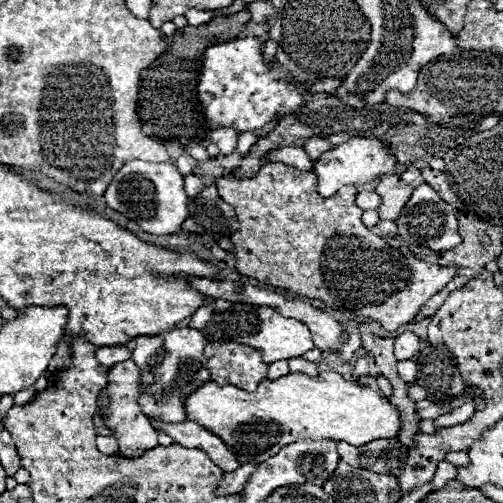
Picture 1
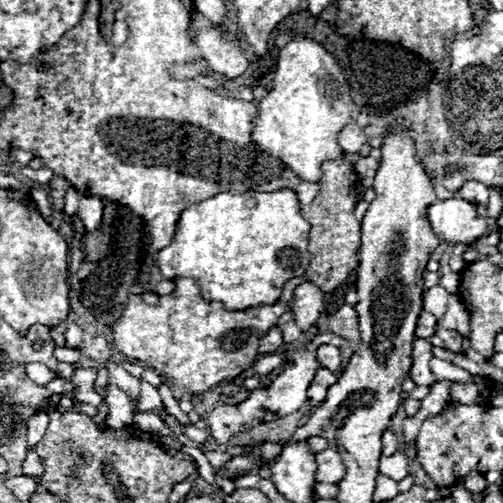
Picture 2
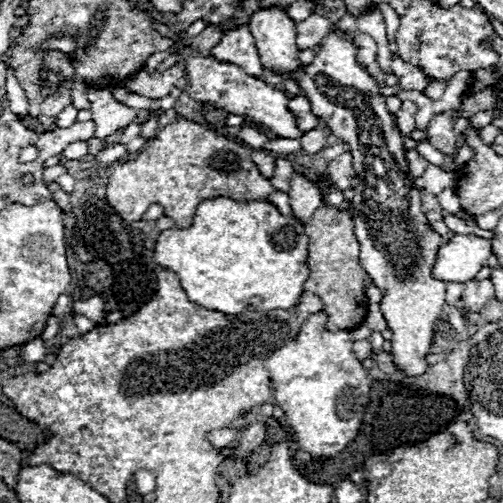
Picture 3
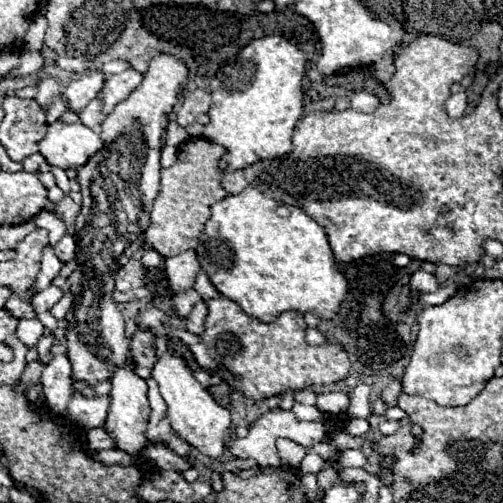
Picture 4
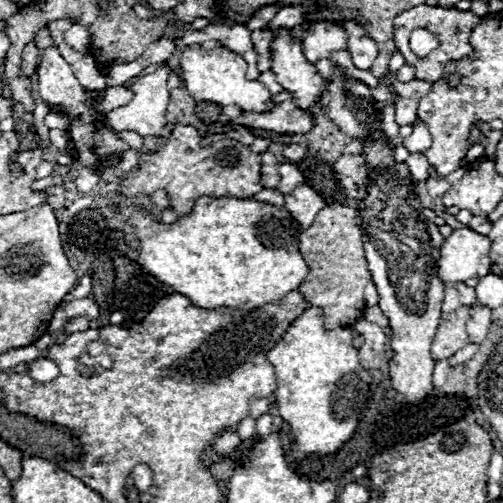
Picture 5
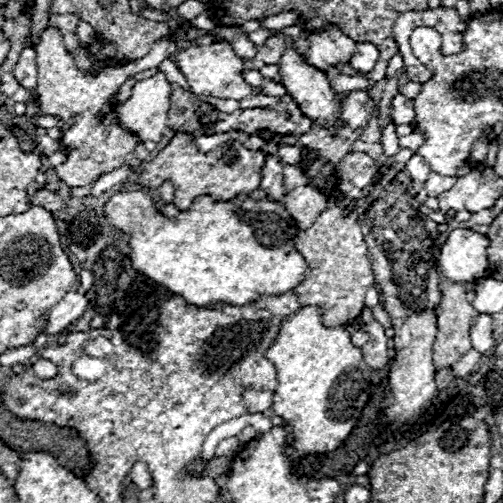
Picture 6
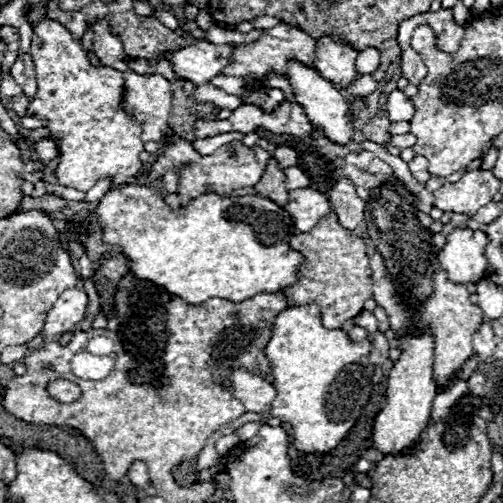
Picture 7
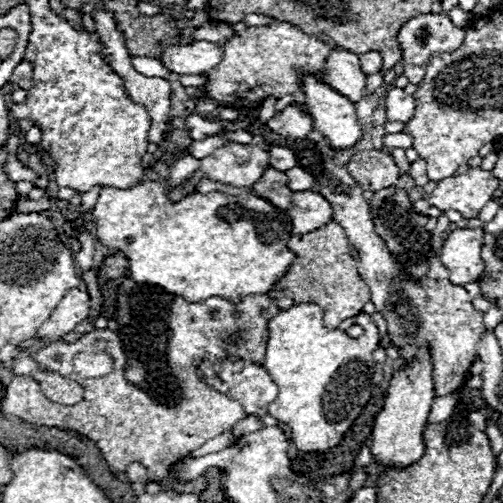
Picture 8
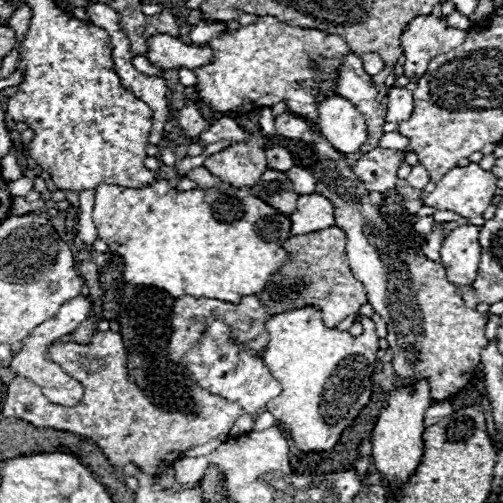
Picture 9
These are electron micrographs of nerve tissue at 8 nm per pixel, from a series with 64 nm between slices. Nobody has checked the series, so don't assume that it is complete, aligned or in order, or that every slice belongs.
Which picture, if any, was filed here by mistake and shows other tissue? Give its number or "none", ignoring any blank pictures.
1

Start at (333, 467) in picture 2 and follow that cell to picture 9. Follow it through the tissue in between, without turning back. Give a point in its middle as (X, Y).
(354, 84)

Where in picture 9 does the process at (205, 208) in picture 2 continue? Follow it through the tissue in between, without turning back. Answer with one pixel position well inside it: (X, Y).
(220, 244)

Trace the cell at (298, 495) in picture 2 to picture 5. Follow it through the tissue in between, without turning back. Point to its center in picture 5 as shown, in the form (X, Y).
(289, 67)

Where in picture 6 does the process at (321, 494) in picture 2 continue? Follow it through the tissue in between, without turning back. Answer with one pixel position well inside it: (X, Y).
(287, 19)

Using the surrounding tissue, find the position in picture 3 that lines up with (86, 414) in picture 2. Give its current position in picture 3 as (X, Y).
(70, 108)

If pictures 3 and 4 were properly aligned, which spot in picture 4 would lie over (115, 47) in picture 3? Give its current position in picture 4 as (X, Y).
(272, 497)

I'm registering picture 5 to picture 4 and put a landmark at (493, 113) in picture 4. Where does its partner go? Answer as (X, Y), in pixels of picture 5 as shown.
(107, 490)

